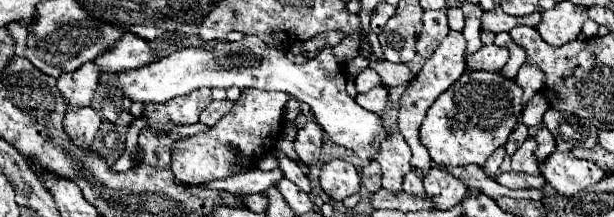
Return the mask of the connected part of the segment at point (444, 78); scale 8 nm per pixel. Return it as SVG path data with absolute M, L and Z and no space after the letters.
M452 30L436 48L436 52L432 54L432 58L426 60L426 64L422 66L422 70L416 74L414 80L410 80L400 98L400 116L398 116L398 128L402 132L402 136L406 138L410 150L412 150L412 166L420 168L424 174L430 170L432 160L428 158L428 150L424 150L424 144L420 142L420 126L422 120L426 118L428 108L434 104L434 100L448 90L462 74L464 74L464 48L466 48L466 40L462 32Z

